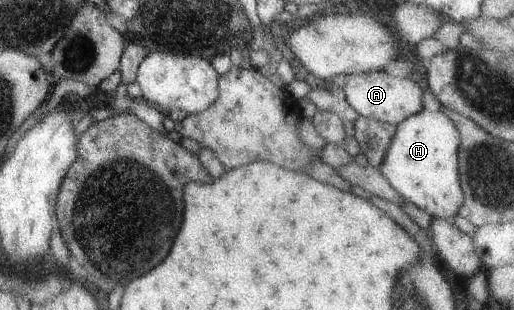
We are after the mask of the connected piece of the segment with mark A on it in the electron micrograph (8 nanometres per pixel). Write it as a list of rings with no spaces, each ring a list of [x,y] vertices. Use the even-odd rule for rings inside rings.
[[[379,70],[347,74],[344,81],[344,104],[353,109],[358,116],[396,126],[400,121],[422,110],[421,95],[423,92],[421,92],[417,80],[394,77]]]

